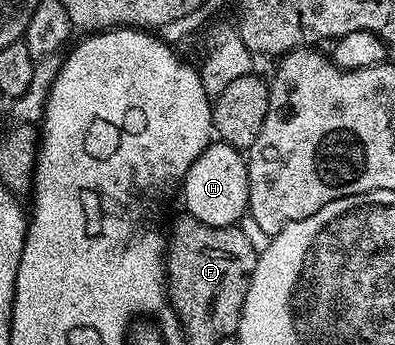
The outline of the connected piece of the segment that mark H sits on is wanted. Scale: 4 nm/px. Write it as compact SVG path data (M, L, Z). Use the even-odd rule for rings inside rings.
M212 142L207 149L189 166L183 176L181 193L186 215L205 222L205 226L238 225L248 215L247 199L249 198L249 174L244 153L240 149L222 142Z

